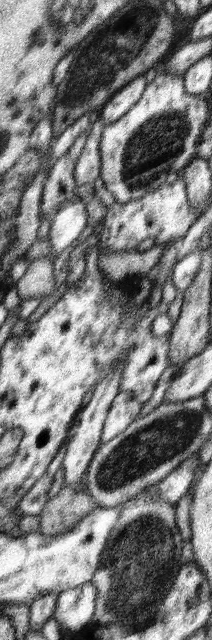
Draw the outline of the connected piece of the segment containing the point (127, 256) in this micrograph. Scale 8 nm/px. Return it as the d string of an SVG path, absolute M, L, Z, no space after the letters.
M167 242L155 244L143 253L135 250L100 251L98 266L113 282L122 281L123 278L147 274L158 265L161 256L166 251Z

